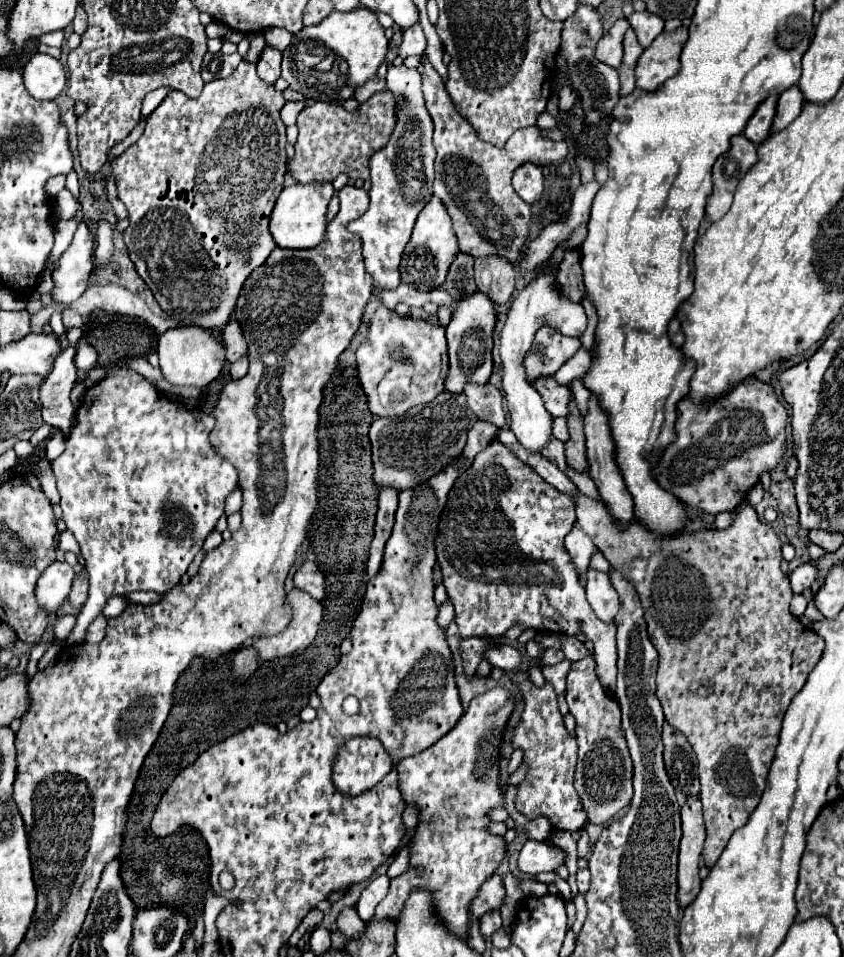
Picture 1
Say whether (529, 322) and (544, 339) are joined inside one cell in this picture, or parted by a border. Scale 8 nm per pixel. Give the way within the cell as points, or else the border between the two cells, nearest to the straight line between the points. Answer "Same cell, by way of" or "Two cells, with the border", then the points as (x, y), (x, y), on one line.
Two cells, with the border (532, 383), (527, 380), (523, 362), (528, 351), (531, 349), (535, 334), (541, 326), (554, 326), (565, 336), (580, 338)

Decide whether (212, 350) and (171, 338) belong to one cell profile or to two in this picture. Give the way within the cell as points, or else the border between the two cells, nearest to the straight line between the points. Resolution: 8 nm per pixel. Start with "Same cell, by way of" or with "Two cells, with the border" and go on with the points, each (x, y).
Same cell, by way of (186, 359)

